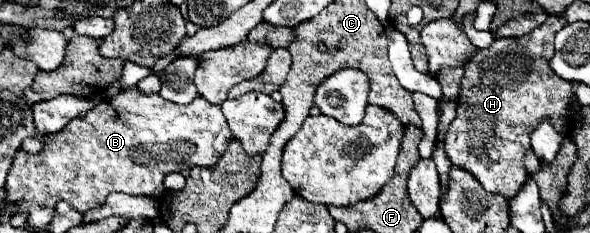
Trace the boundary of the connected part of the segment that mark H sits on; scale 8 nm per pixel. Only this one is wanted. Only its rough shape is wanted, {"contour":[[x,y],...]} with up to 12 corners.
{"contour":[[564,22],[472,56],[446,134],[454,166],[508,200],[544,120],[568,124],[550,68]]}

